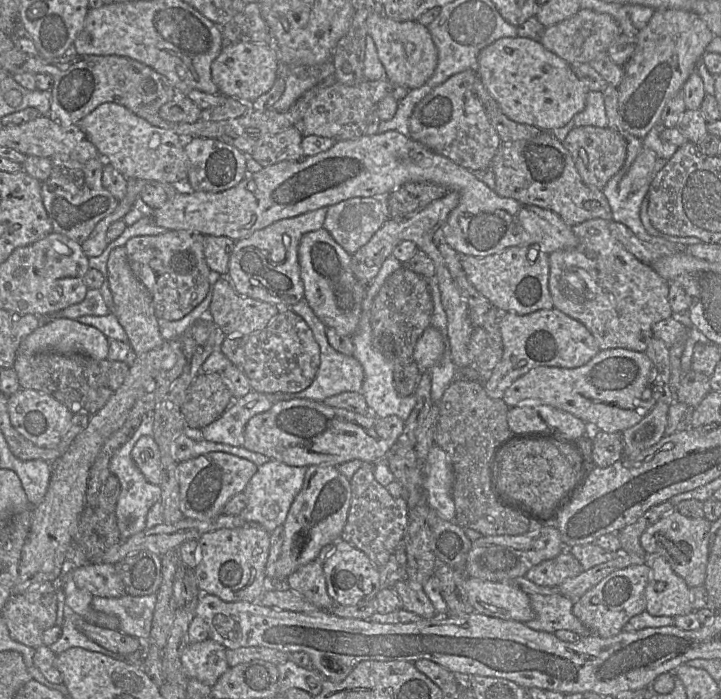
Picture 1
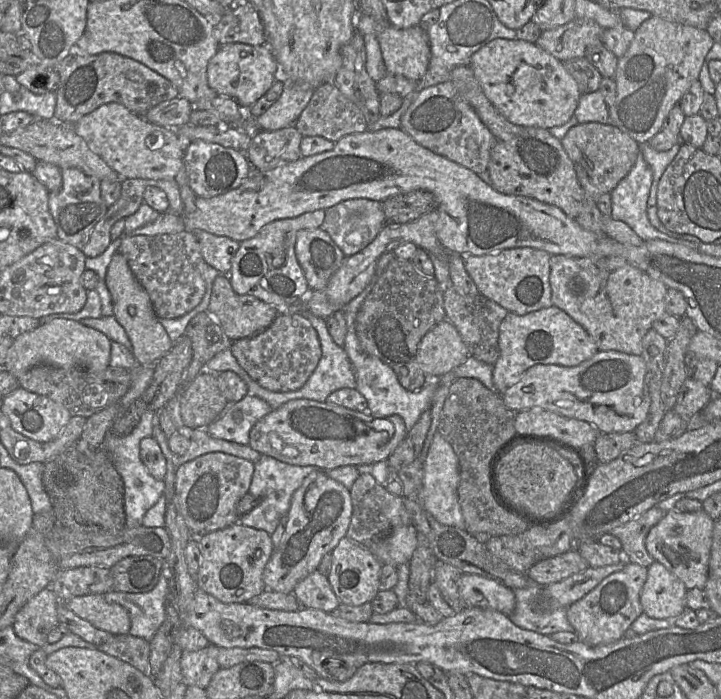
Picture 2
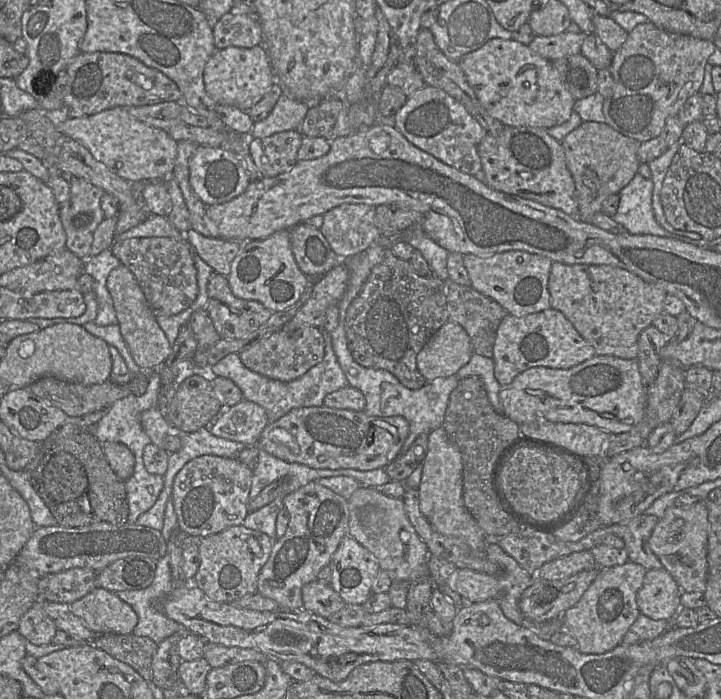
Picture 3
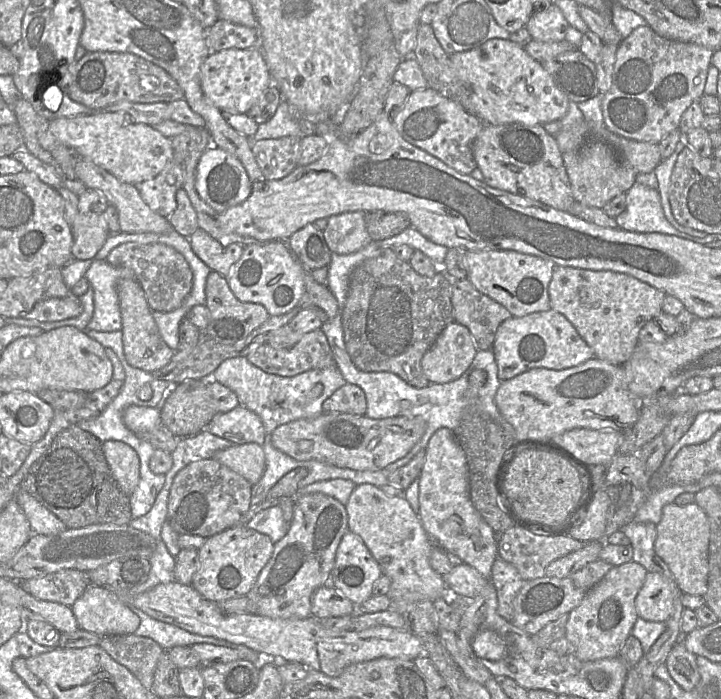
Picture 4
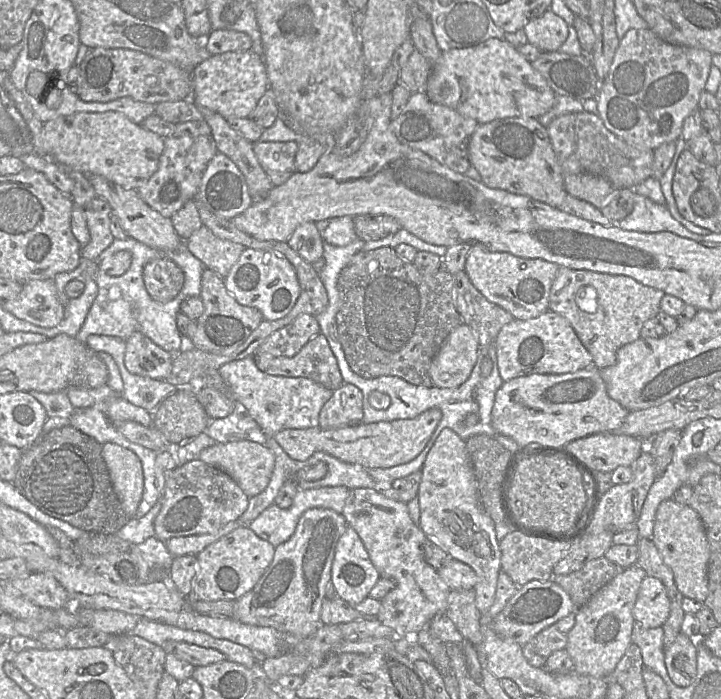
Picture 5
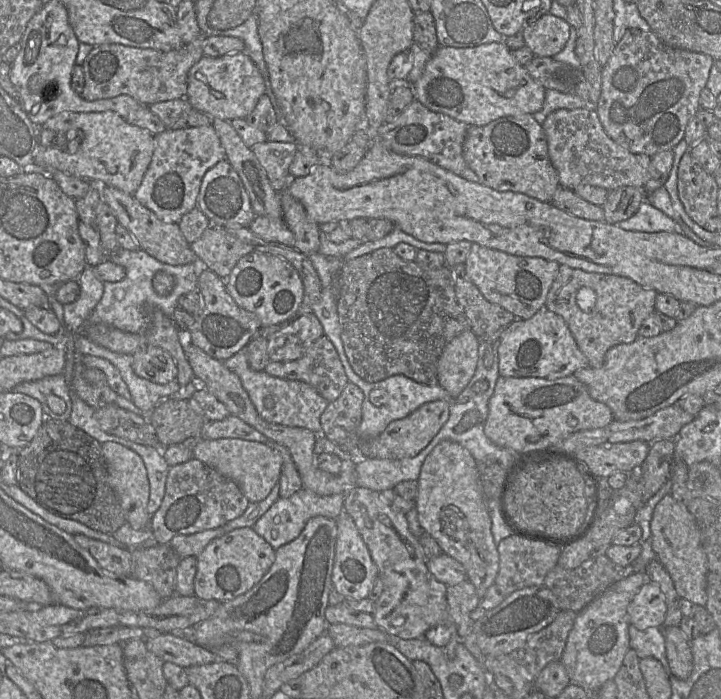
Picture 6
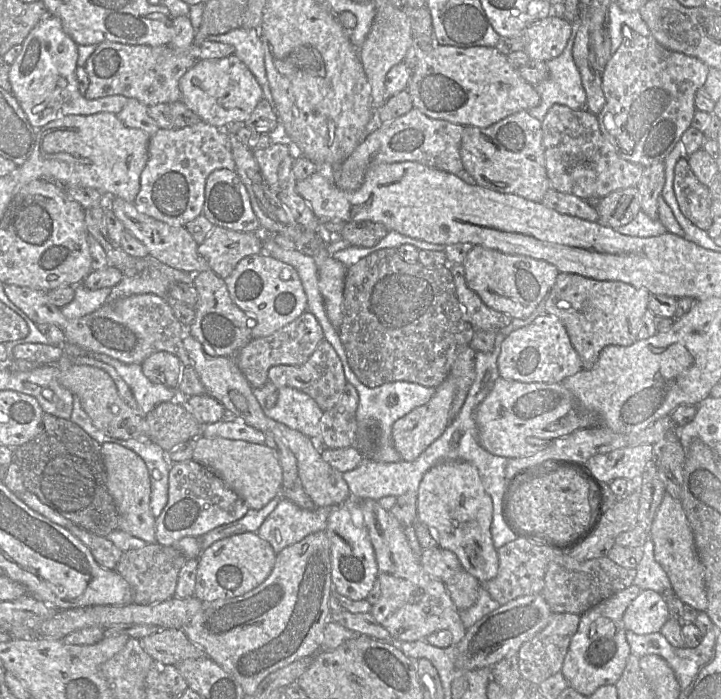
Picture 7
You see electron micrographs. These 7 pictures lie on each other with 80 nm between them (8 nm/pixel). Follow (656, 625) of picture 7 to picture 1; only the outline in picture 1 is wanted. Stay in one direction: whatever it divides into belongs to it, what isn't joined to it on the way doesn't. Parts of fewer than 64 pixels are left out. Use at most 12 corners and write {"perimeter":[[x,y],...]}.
{"perimeter":[[649,556],[646,611],[693,611],[690,588],[662,556]]}

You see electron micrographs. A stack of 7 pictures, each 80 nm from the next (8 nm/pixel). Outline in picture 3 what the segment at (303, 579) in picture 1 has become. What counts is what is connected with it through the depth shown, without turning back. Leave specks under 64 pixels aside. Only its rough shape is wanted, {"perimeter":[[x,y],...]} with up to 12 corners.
{"perimeter":[[318,578],[301,590],[303,608],[328,618],[346,602]]}

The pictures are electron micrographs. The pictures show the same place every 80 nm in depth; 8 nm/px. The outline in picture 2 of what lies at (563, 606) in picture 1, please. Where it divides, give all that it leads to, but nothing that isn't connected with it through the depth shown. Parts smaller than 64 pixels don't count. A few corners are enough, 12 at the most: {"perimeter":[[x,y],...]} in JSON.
{"perimeter":[[534,581],[513,589],[510,619],[543,635],[575,632],[568,607],[542,610],[542,589]]}

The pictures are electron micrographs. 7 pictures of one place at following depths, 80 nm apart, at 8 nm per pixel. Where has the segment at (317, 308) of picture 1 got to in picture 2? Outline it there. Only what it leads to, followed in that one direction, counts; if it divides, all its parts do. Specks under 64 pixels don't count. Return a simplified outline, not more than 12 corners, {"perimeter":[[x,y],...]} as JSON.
{"perimeter":[[321,228],[299,230],[295,253],[310,291],[346,257]]}

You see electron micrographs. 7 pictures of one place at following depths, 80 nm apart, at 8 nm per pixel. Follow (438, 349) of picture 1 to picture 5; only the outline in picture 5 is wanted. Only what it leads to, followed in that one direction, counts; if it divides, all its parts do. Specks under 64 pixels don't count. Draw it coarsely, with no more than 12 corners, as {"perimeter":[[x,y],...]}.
{"perimeter":[[461,324],[429,368],[433,386],[457,388],[477,362],[479,343]]}

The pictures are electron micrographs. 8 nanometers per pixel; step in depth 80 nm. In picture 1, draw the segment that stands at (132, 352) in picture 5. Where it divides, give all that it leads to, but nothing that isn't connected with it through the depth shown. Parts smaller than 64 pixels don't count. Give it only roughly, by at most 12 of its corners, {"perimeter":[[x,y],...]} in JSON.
{"perimeter":[[124,246],[107,261],[114,313],[137,355],[164,343]]}

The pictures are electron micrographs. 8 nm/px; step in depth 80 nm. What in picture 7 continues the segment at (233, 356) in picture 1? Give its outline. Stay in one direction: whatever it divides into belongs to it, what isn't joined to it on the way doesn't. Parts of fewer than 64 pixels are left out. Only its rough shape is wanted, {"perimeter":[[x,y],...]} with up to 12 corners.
{"perimeter":[[323,339],[306,363],[276,365],[268,379],[309,395],[325,412],[347,380]]}

